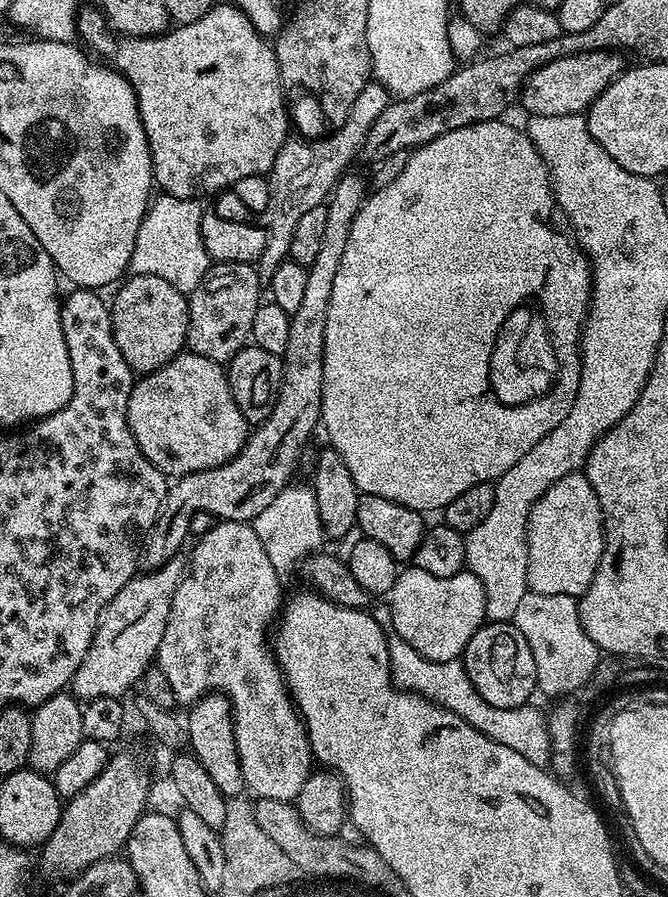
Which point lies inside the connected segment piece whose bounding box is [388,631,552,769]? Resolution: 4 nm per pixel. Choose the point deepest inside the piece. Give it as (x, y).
(524, 729)

